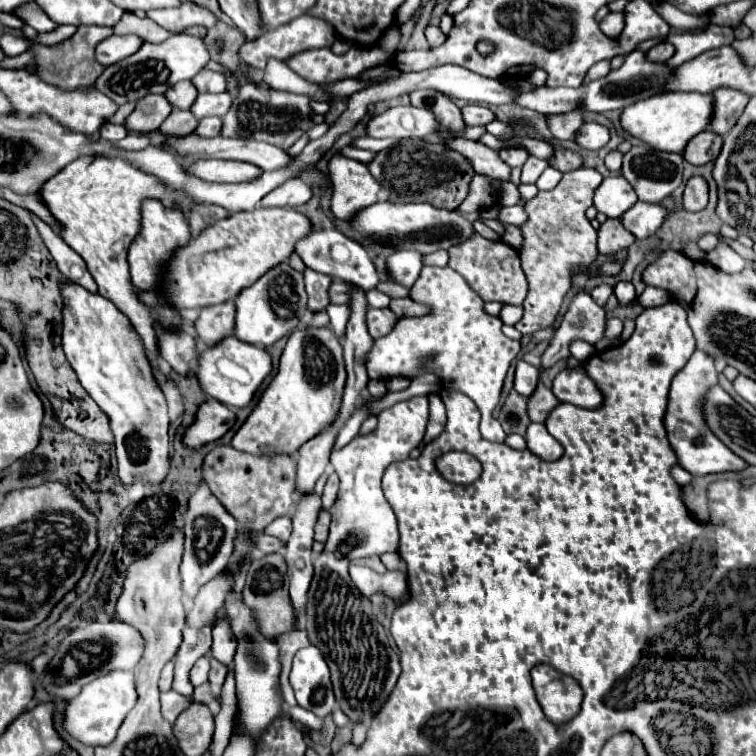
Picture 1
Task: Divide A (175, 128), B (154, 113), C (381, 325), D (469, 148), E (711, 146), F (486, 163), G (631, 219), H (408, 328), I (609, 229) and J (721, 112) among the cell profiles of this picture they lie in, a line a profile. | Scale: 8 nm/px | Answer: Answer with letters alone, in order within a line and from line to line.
A
B
C
D F
E
G
H
I
J

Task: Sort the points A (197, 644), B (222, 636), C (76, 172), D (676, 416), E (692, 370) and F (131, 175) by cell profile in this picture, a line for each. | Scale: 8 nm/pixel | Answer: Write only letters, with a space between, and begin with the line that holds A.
A
B
C F
D E

